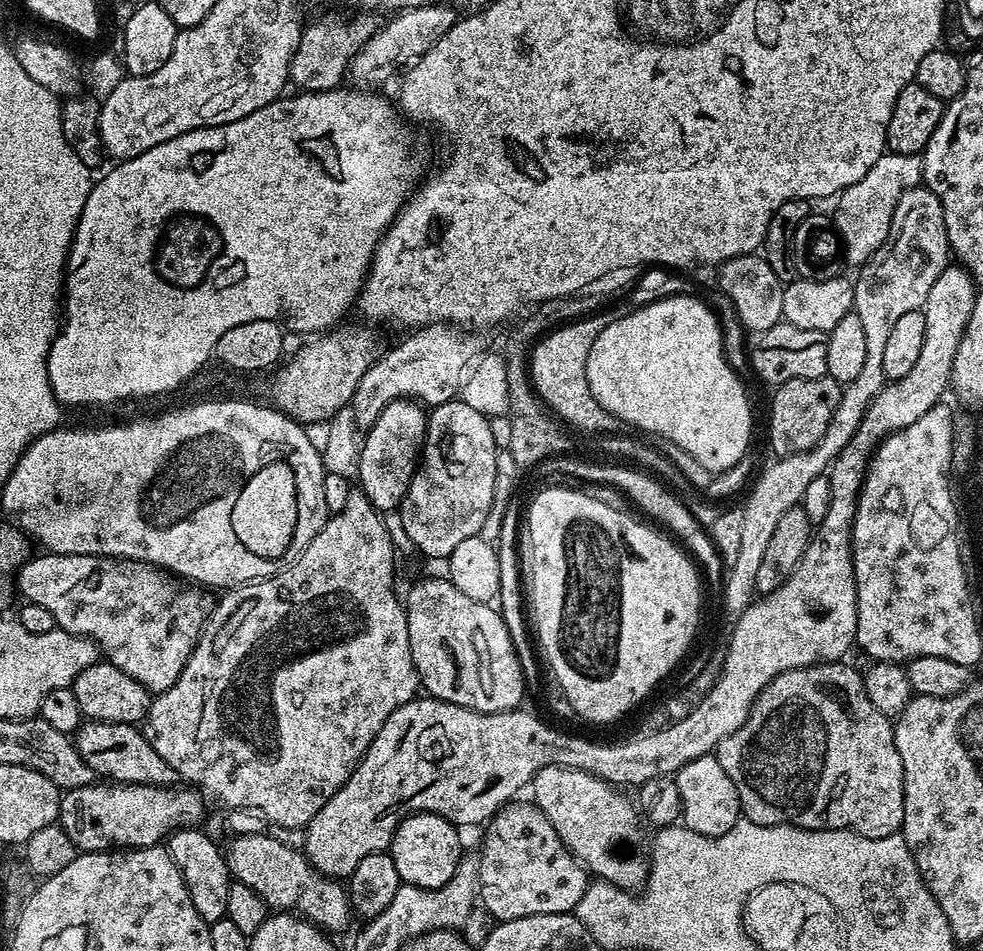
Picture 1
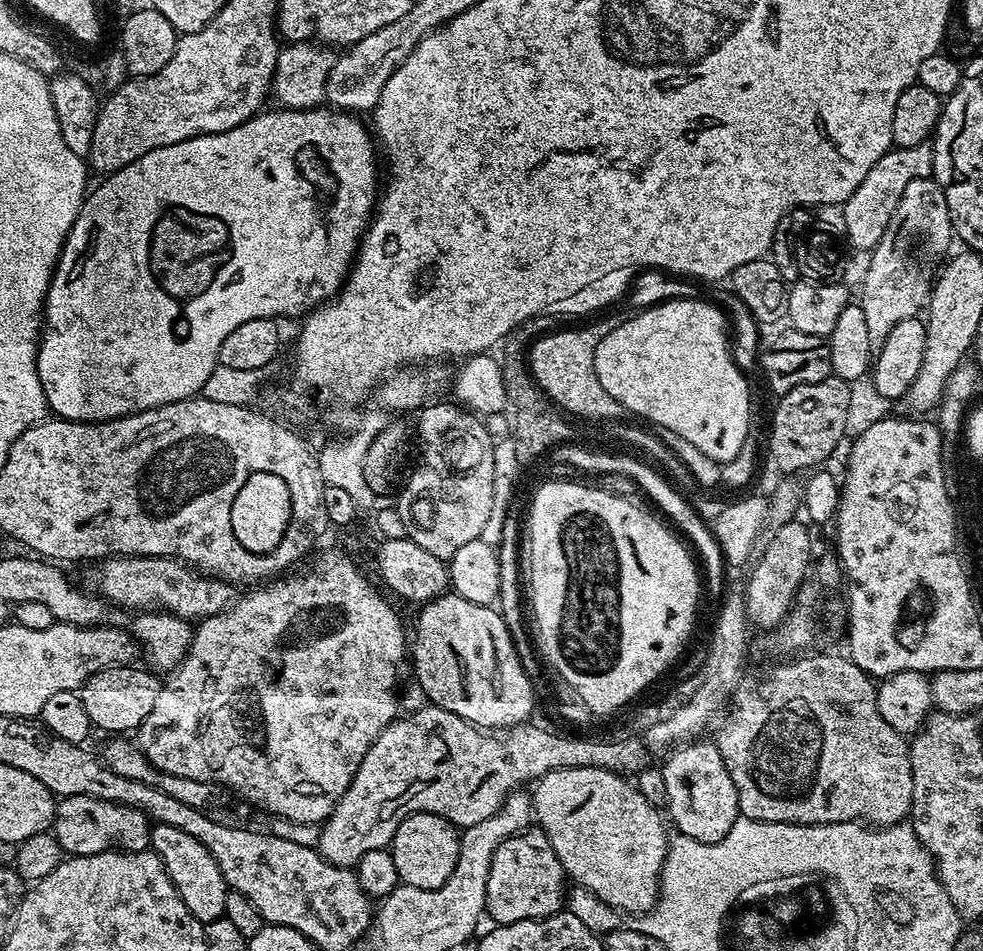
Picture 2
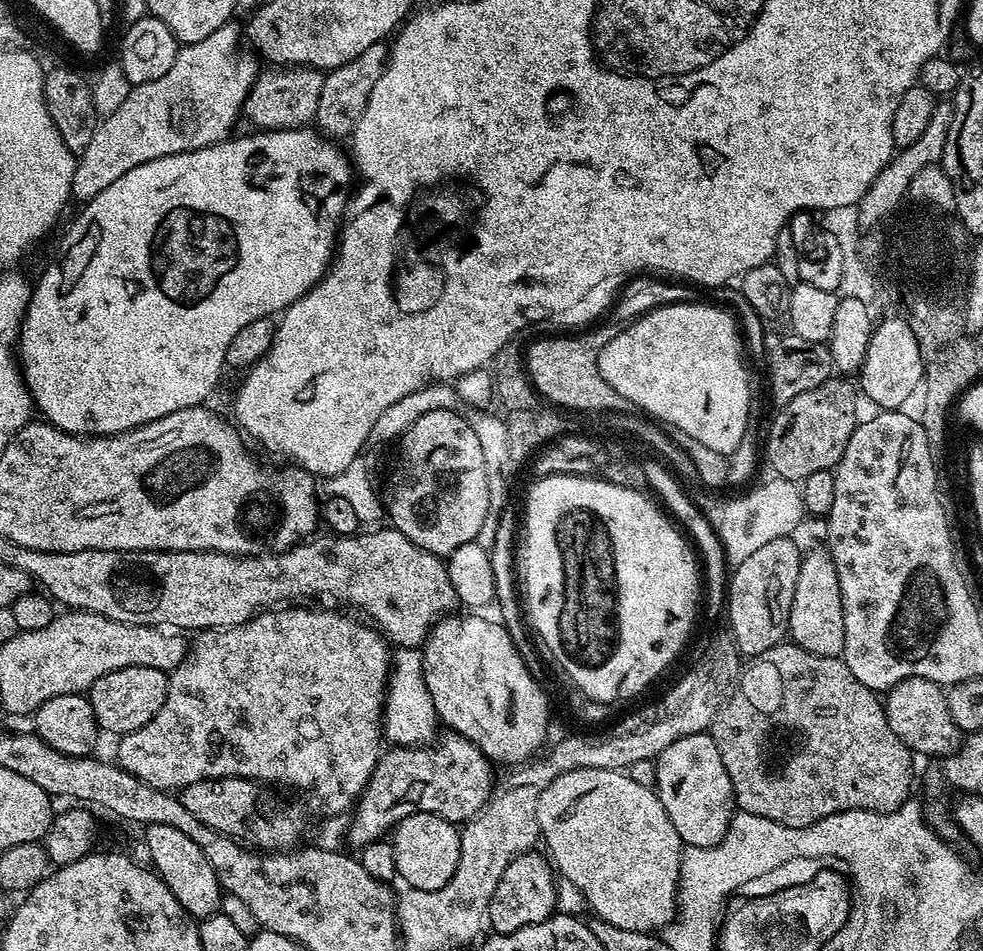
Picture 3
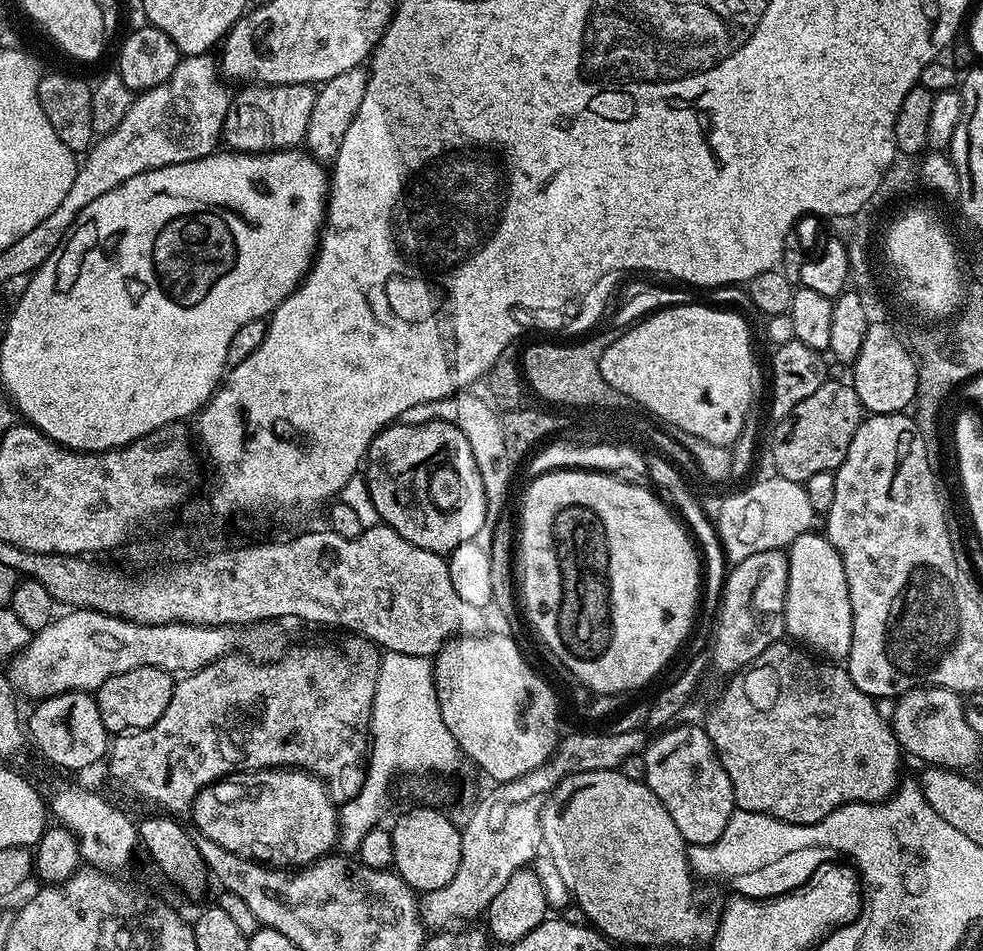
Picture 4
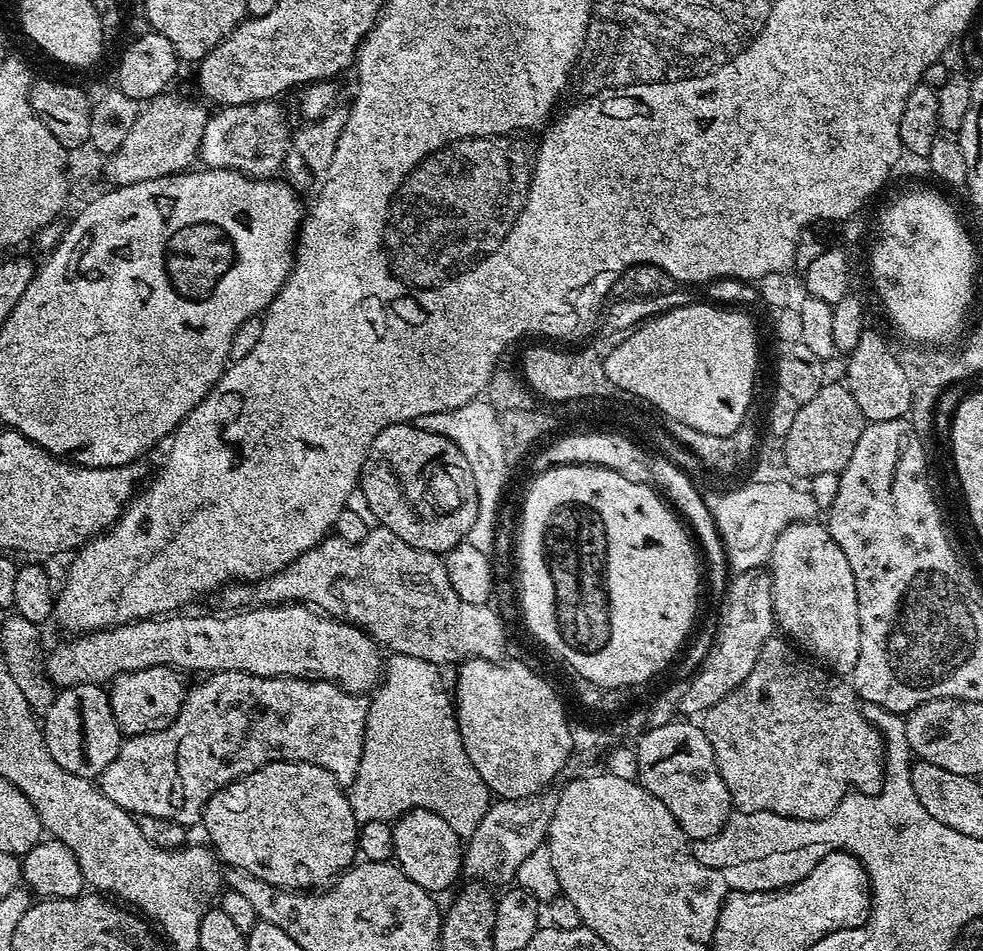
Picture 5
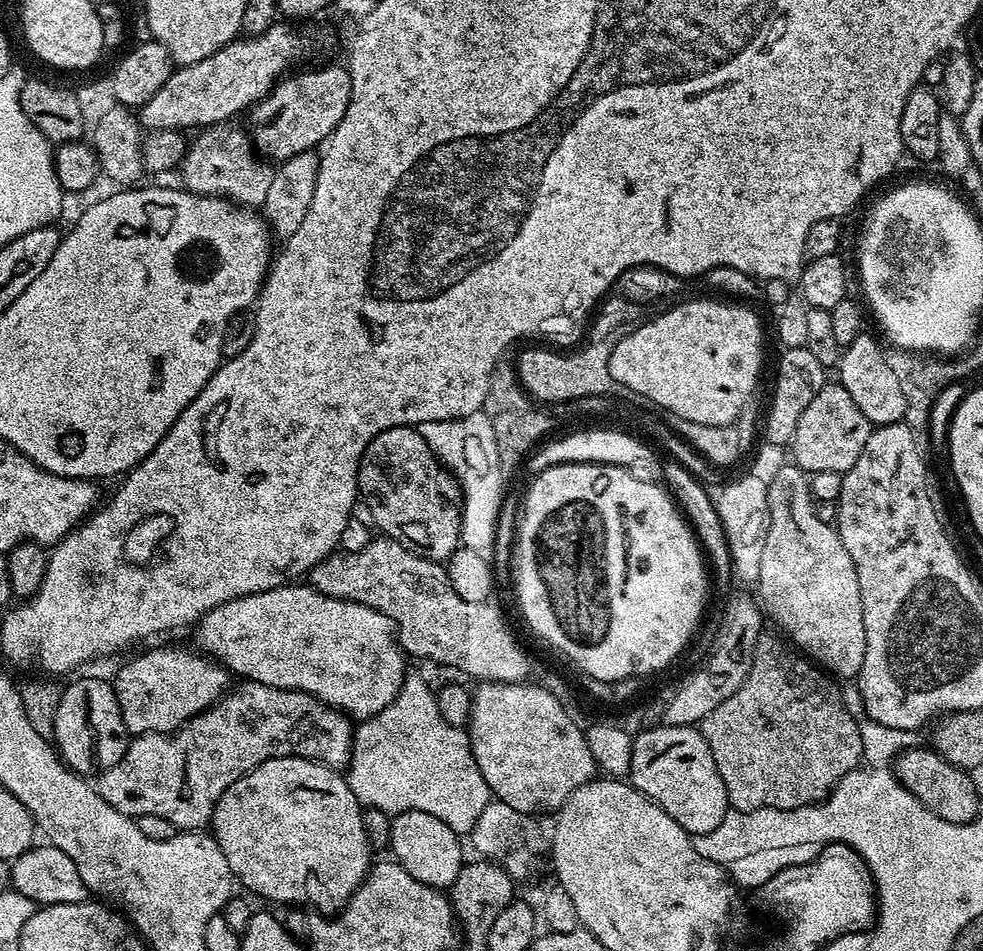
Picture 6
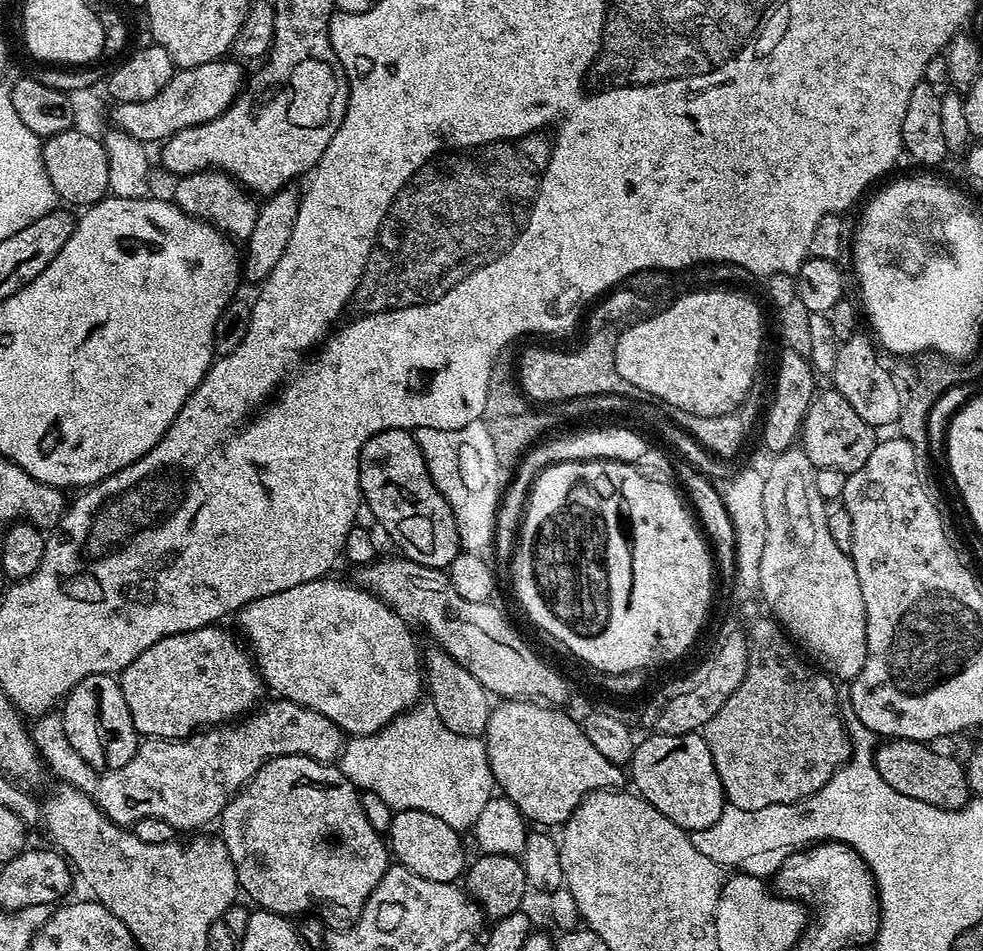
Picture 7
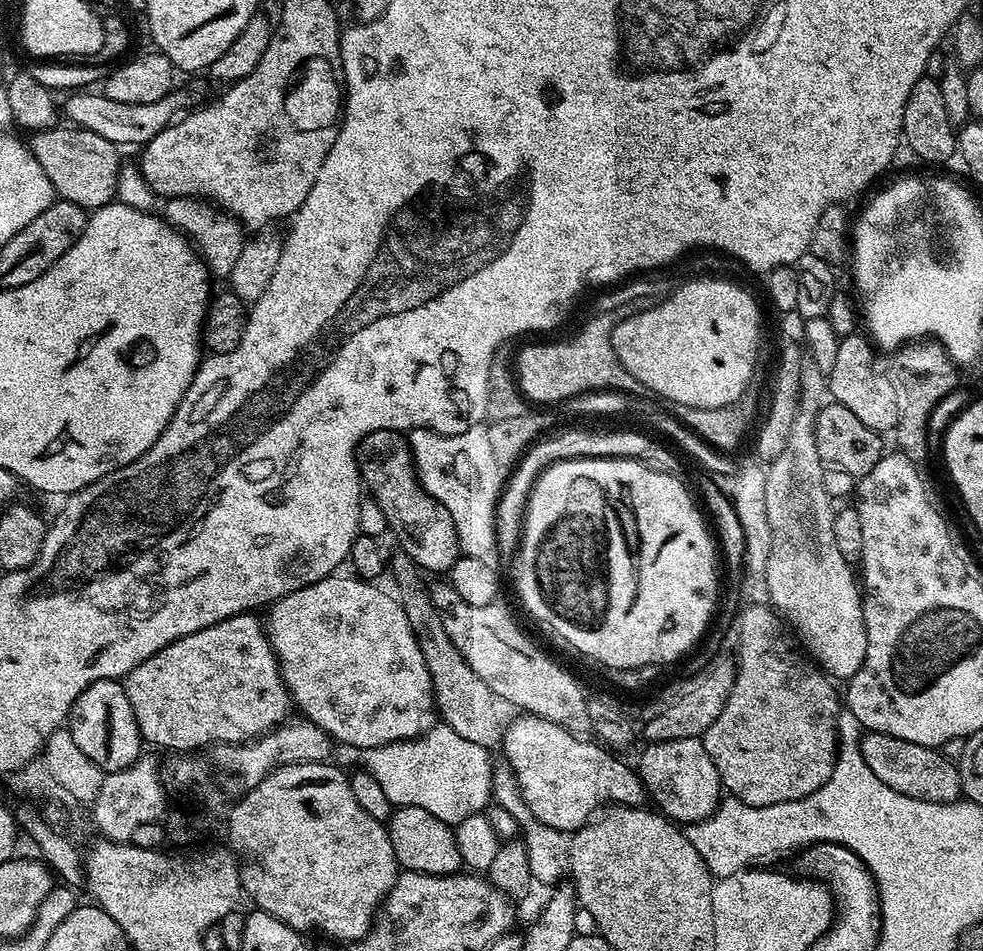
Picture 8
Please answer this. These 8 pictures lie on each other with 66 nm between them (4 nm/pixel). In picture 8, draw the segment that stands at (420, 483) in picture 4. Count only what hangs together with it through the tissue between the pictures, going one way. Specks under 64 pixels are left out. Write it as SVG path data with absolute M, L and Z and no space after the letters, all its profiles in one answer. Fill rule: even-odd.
M383 428L374 430L374 434L366 434L356 450L356 467L360 469L363 487L372 491L371 499L379 504L387 516L387 527L391 534L393 532L396 535L402 551L425 573L451 573L454 562L462 555L458 530L454 530L454 518L450 518L442 502L427 494L422 495L420 479L414 474L412 451L407 439L395 428ZM419 504L424 507L424 512L408 512Z

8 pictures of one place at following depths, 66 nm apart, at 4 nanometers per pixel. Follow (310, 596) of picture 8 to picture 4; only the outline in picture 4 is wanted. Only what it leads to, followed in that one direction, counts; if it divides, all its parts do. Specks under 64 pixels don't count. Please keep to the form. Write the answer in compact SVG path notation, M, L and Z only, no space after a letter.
M78 608L65 612L68 612L65 616L64 613L57 615L50 626L46 626L40 632L35 633L31 642L18 655L11 657L9 664L12 665L7 665L8 680L12 683L13 689L21 697L29 696L32 702L39 702L45 700L47 696L57 696L58 694L66 694L67 692L95 693L96 689L102 686L102 682L106 682L106 678L114 678L114 674L126 674L126 670L138 670L142 666L154 666L158 670L166 670L173 674L187 674L202 670L206 666L213 664L215 660L221 660L223 656L231 656L233 653L243 653L243 655L261 662L275 662L281 656L285 655L286 649L289 647L289 645L287 646L288 640L284 637L283 630L280 629L281 625L276 622L259 622L247 626L233 626L230 624L226 626L206 626L205 624L139 624L133 620L123 620L120 616L108 616L104 612L95 612L93 608Z

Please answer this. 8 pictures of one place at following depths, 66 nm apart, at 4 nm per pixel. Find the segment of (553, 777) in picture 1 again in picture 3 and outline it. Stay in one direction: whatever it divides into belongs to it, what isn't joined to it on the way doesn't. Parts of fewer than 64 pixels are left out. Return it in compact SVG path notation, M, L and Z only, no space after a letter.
M579 768L558 774L538 798L538 826L555 871L582 890L585 905L597 917L622 930L653 934L676 919L682 845L666 806L651 787L634 782L624 770Z

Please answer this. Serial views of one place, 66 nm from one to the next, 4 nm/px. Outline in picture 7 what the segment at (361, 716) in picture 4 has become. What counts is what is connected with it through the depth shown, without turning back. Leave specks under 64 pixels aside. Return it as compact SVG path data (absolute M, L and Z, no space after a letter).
M272 698L269 704L261 703L235 722L225 722L193 732L187 740L145 739L137 747L134 758L126 762L126 766L118 766L118 770L103 773L97 779L94 799L104 815L121 826L134 826L142 818L162 816L174 818L177 829L200 830L203 829L200 828L203 824L208 824L211 820L213 823L219 817L233 796L266 762L279 756L309 756L311 760L332 762L340 756L345 741L345 733L334 722L330 722L330 718L292 700Z

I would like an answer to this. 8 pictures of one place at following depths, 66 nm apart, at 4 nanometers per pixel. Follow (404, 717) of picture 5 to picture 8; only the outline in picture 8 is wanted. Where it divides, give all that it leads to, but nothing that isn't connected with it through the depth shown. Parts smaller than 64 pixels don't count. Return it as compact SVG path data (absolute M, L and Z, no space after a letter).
M443 724L433 725L428 732L413 740L396 740L394 743L386 743L380 747L360 748L340 744L335 749L334 758L341 767L359 766L373 774L381 783L382 790L385 791L386 798L390 799L393 807L420 806L440 821L453 826L460 824L465 818L483 813L491 801L492 756L489 749L471 742L467 737L461 737Z

